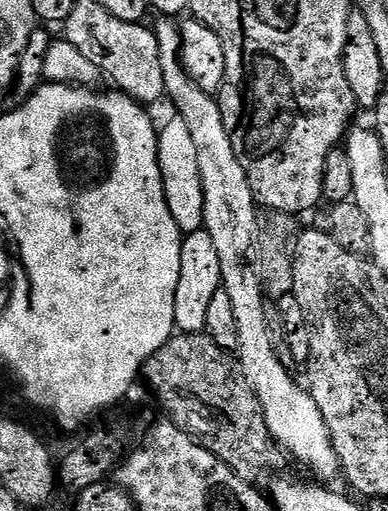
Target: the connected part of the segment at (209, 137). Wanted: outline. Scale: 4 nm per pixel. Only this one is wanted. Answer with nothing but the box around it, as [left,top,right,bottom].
[152,18,340,482]

